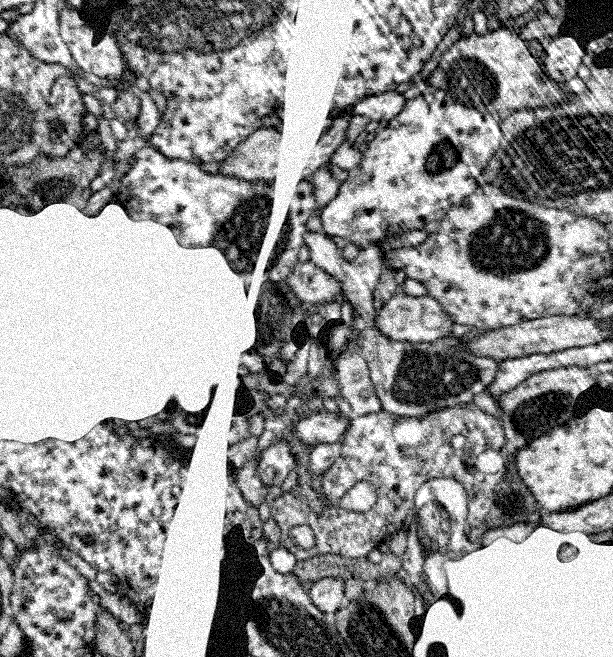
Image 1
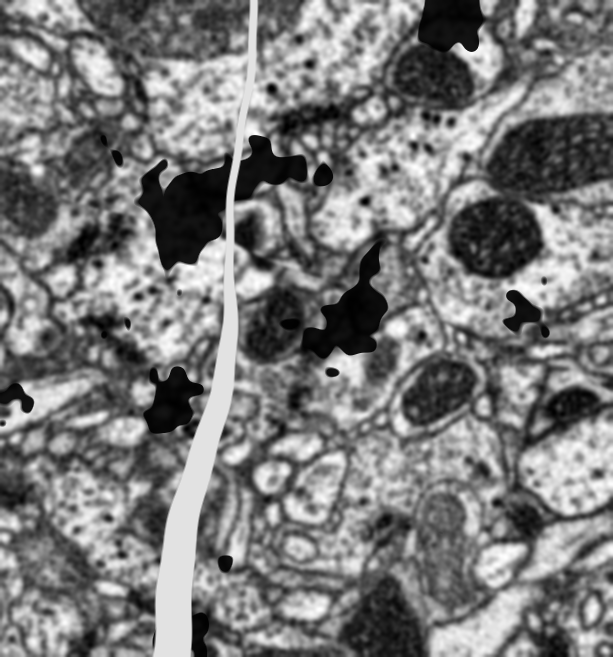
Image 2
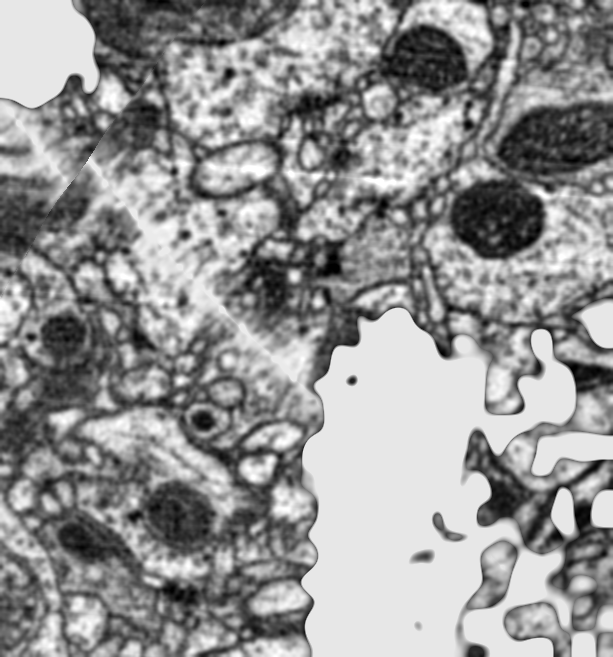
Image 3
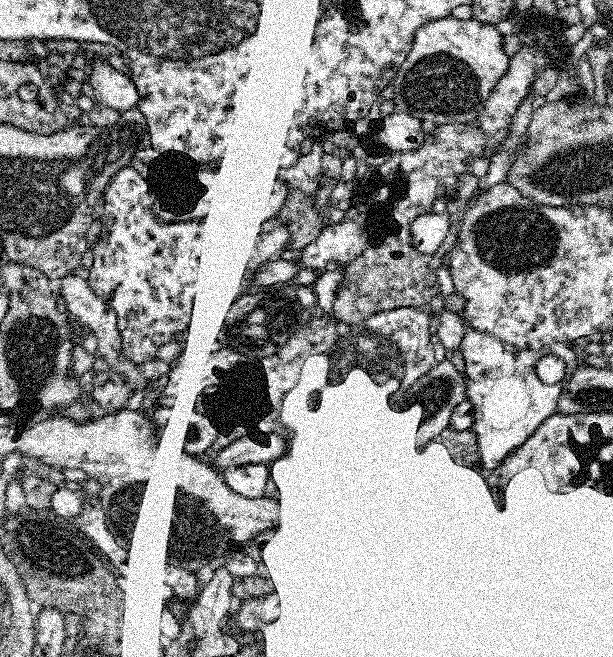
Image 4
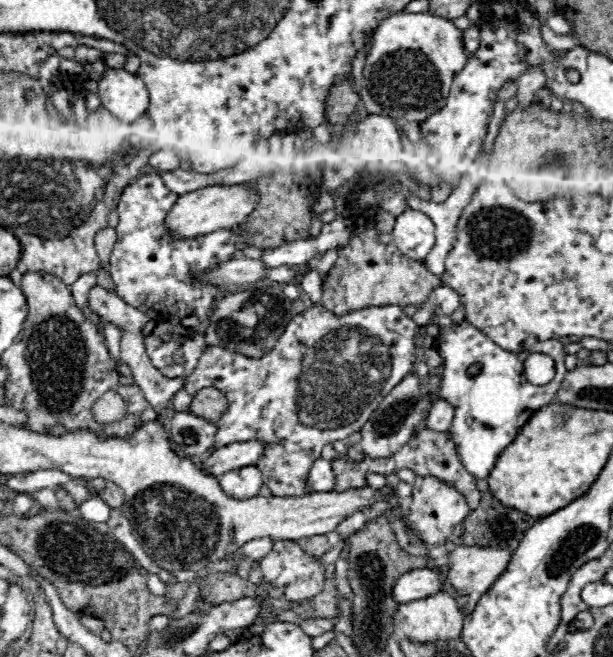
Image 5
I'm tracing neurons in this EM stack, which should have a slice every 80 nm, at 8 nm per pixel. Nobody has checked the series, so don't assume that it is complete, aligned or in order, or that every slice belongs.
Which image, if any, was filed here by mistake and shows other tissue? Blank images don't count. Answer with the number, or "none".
none

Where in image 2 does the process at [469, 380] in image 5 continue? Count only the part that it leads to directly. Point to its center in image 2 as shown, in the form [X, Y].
[517, 382]

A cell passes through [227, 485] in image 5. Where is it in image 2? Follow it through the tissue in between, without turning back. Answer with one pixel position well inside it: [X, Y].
[270, 478]

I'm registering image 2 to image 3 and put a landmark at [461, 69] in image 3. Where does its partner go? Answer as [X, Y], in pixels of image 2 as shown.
[459, 87]

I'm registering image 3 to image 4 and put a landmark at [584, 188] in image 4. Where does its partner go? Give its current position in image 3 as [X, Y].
[560, 162]

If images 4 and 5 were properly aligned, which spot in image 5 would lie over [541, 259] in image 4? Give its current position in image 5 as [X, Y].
[526, 256]

